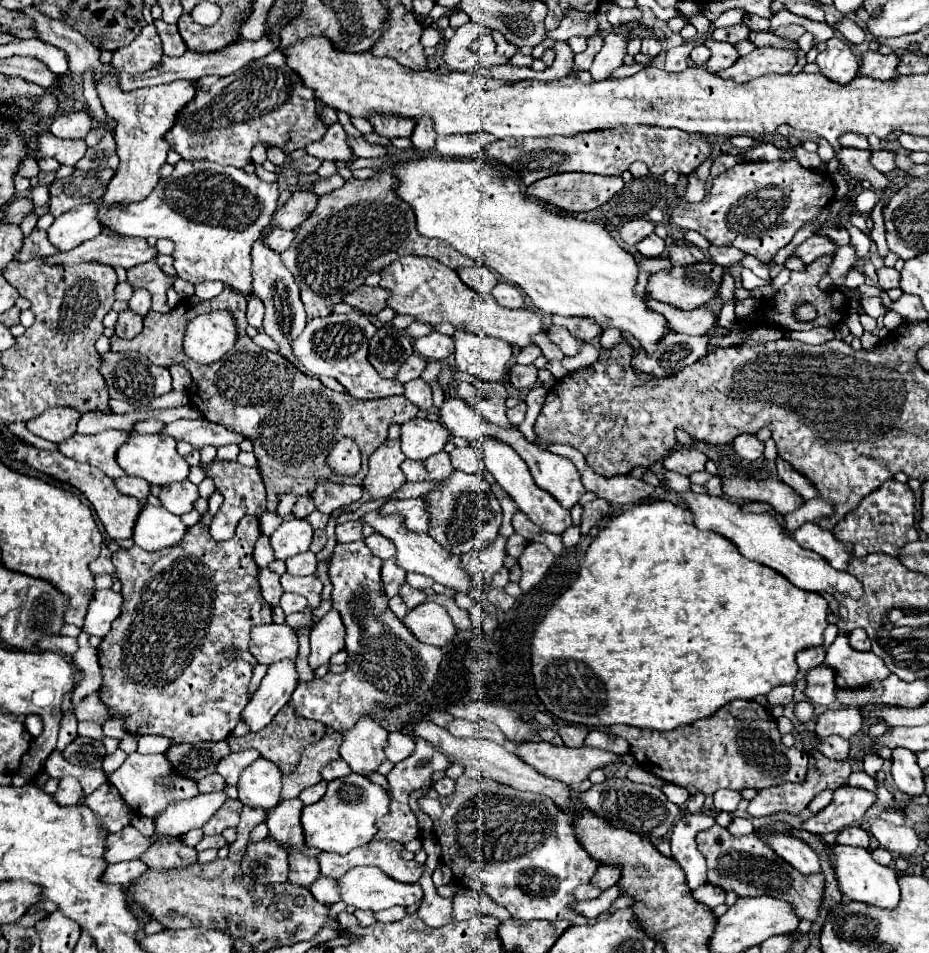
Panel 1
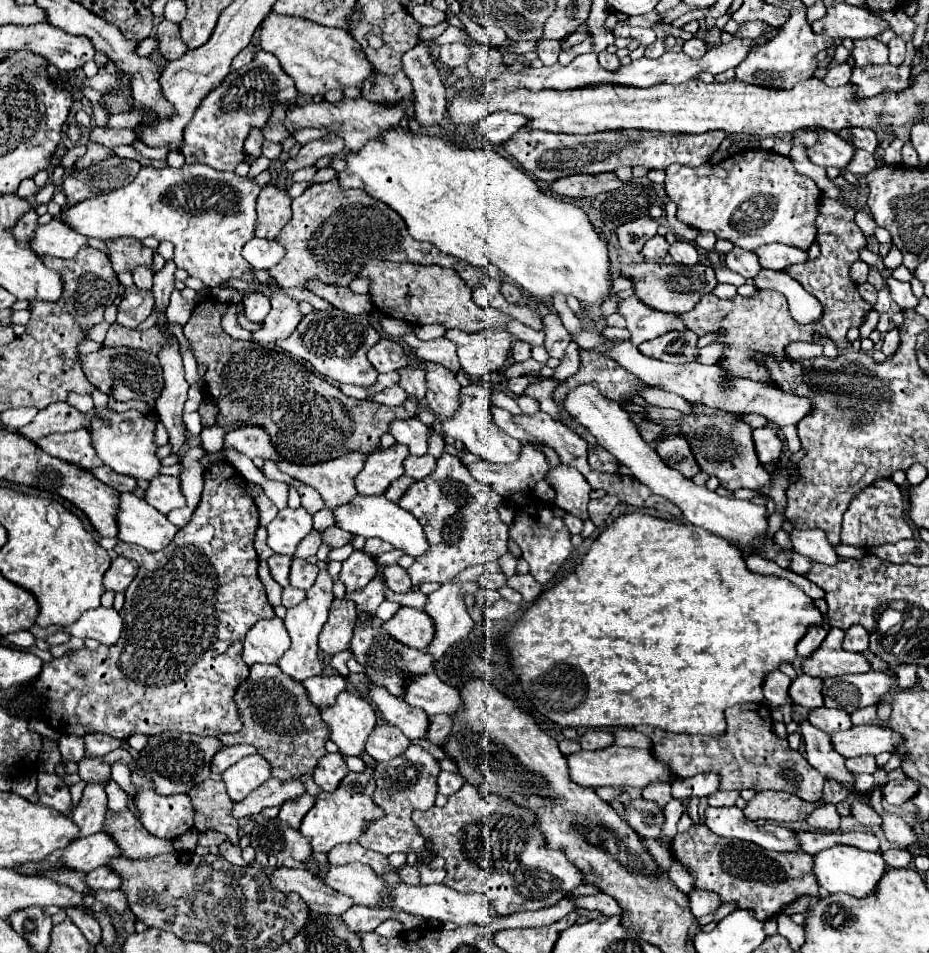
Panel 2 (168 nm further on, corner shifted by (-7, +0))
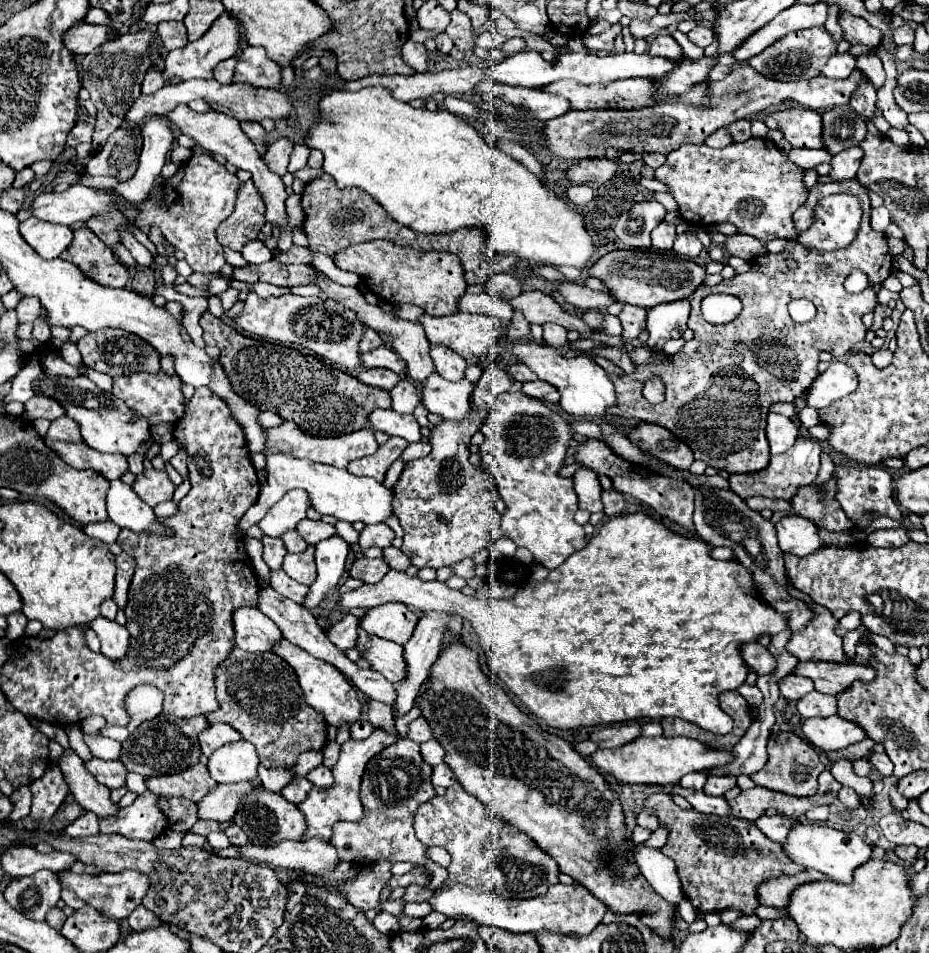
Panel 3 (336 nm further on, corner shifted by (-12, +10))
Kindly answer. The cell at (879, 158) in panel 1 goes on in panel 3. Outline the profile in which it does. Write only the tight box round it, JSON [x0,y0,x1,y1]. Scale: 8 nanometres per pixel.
[828,147,862,181]

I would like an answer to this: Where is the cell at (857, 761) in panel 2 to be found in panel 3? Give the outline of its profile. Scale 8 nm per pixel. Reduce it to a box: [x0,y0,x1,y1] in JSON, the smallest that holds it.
[870,753,892,777]

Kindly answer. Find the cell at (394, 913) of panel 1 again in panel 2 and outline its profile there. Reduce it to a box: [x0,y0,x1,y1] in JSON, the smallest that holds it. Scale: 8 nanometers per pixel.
[375,919,403,937]

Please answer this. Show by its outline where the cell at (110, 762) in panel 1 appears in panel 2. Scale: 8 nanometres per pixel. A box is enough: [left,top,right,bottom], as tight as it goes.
[105,779,129,813]

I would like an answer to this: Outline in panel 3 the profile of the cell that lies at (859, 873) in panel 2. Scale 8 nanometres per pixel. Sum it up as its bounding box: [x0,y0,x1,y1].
[782,821,872,883]

